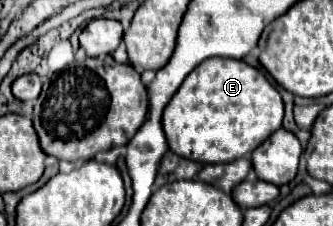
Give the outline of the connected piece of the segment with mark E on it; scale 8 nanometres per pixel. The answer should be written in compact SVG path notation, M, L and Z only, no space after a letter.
M213 57L177 89L163 109L163 131L171 151L197 163L227 163L257 149L283 121L283 101L267 77L245 61Z

